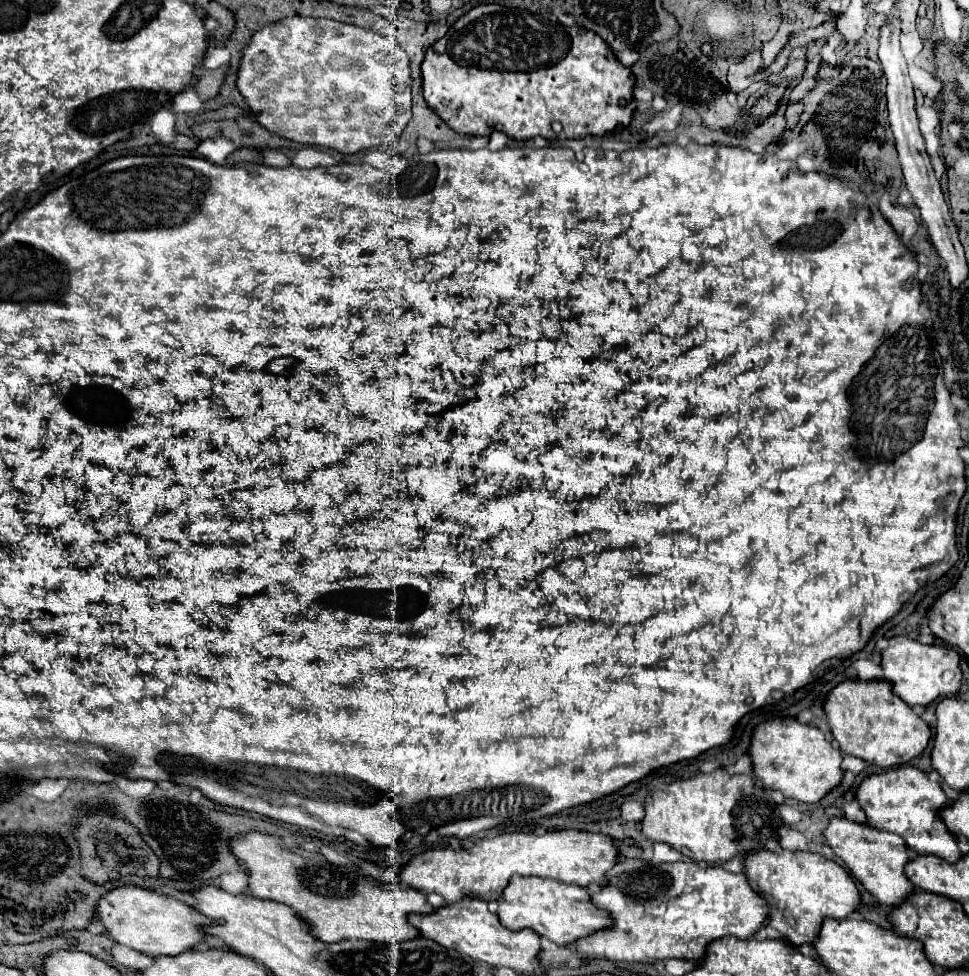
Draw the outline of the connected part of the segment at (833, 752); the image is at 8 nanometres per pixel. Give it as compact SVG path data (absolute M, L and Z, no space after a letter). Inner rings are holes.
M773 717L761 723L753 733L749 755L753 759L753 773L763 785L801 803L819 803L843 781L843 753L821 729L803 725L791 717Z

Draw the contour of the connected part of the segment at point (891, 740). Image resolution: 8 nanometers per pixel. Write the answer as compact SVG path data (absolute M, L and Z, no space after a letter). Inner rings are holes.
M843 681L831 691L823 709L839 749L845 755L859 757L881 769L915 759L931 739L929 725L891 691L889 681Z

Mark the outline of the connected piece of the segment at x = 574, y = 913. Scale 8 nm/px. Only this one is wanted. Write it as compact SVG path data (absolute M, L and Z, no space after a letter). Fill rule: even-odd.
M513 879L499 899L499 919L511 931L533 929L555 945L571 945L581 937L613 925L609 911L595 907L585 887L565 885L553 879Z

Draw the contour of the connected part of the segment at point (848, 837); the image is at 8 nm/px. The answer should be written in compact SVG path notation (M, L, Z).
M845 817L831 819L825 829L825 841L833 849L833 853L847 865L851 875L863 883L863 887L879 899L879 903L889 907L899 907L913 891L913 883L905 875L905 865L909 863L907 845L899 835L877 831L869 825L859 825Z

